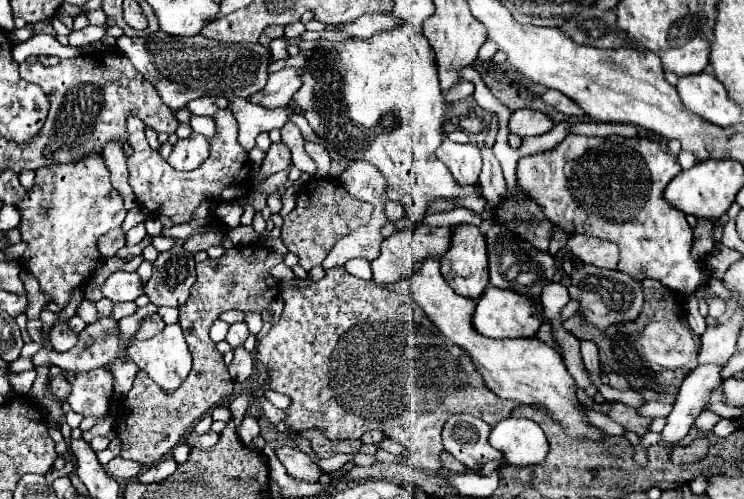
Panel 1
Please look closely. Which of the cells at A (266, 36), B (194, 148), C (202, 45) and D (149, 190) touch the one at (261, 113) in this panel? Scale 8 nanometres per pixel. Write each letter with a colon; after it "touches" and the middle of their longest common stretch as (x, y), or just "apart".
A: apart
B: apart
C: touches (237, 97)
D: touches (237, 131)

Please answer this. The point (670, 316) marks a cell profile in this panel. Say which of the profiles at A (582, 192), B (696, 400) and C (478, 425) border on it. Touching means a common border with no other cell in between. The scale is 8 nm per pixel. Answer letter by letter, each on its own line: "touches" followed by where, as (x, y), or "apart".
A: touches (674, 290)
B: touches (684, 378)
C: apart

